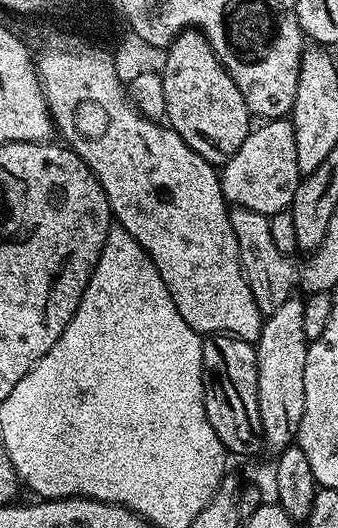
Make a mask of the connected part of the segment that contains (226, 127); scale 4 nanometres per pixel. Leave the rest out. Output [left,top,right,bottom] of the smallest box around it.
[160,32,250,166]

